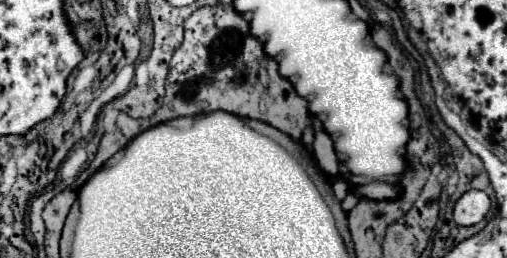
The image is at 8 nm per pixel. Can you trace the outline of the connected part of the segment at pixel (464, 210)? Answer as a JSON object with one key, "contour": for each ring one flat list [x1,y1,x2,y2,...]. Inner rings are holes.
{"contour":[[481,190,465,192,453,208,453,216,459,226,477,224,487,216,487,212,489,212,489,196]]}

